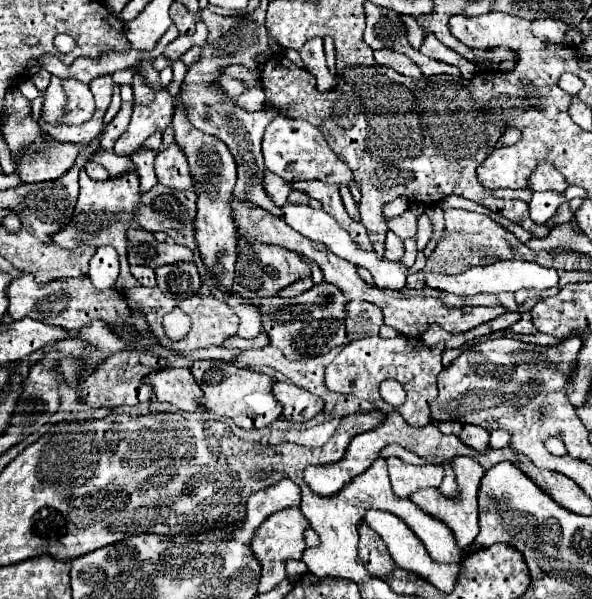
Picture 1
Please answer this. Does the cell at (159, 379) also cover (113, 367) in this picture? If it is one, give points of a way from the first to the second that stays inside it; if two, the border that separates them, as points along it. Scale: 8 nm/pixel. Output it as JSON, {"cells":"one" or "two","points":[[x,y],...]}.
{"cells":"two","points":[[152,398],[152,387],[150,385],[145,385],[143,383],[143,379],[148,374],[150,374],[150,372],[167,367]]}

